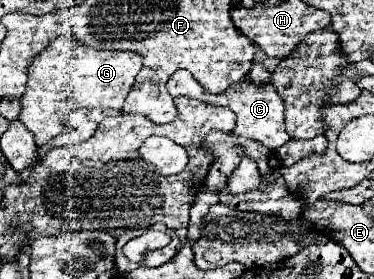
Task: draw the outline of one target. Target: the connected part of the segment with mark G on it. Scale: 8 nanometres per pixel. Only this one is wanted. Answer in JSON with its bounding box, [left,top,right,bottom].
[18,33,142,147]

